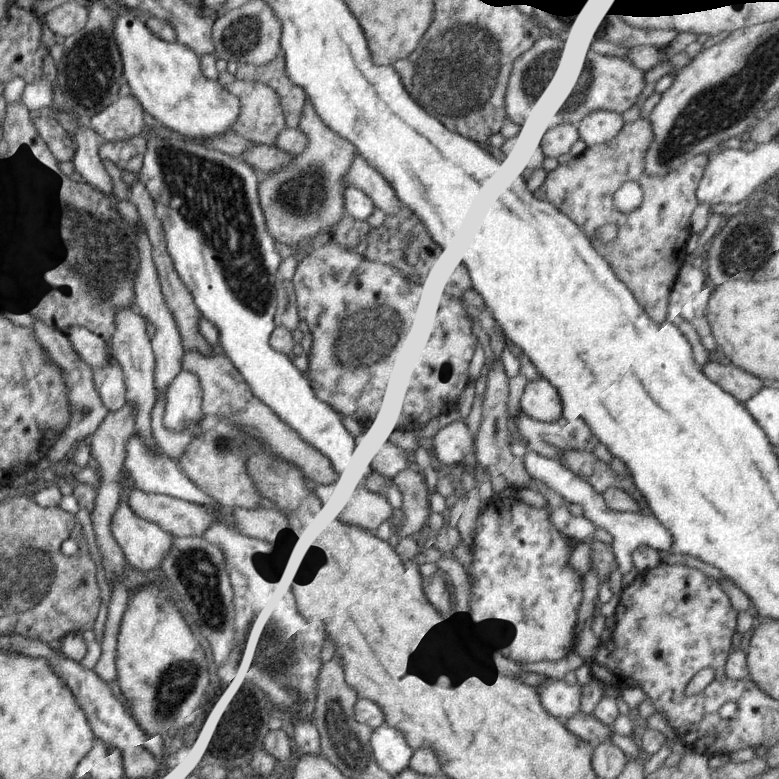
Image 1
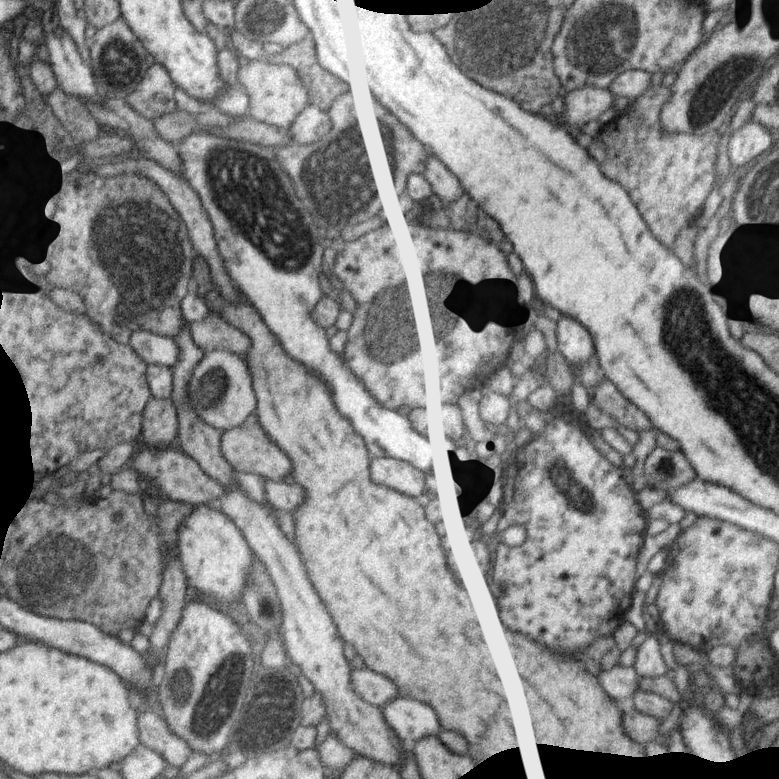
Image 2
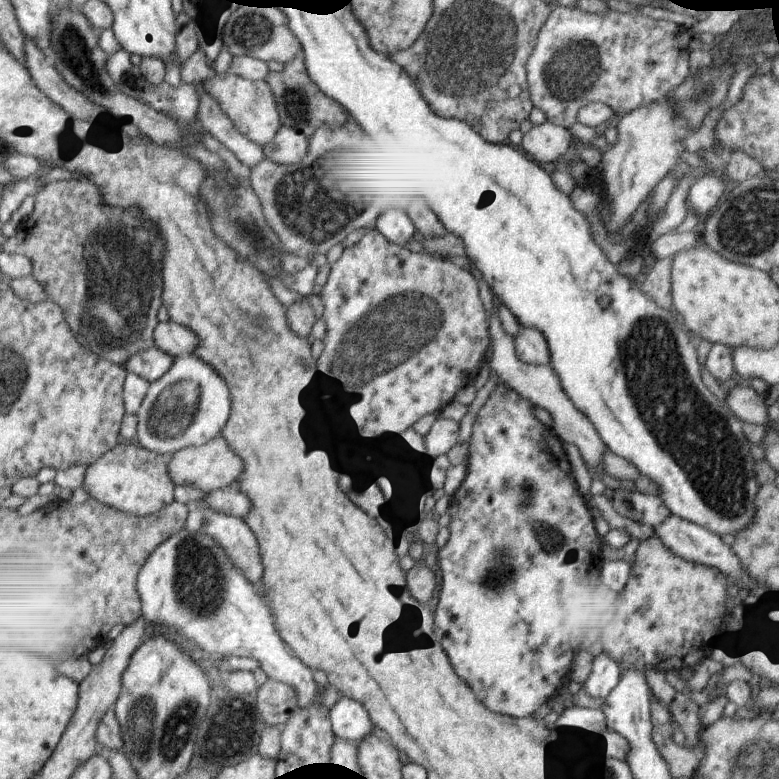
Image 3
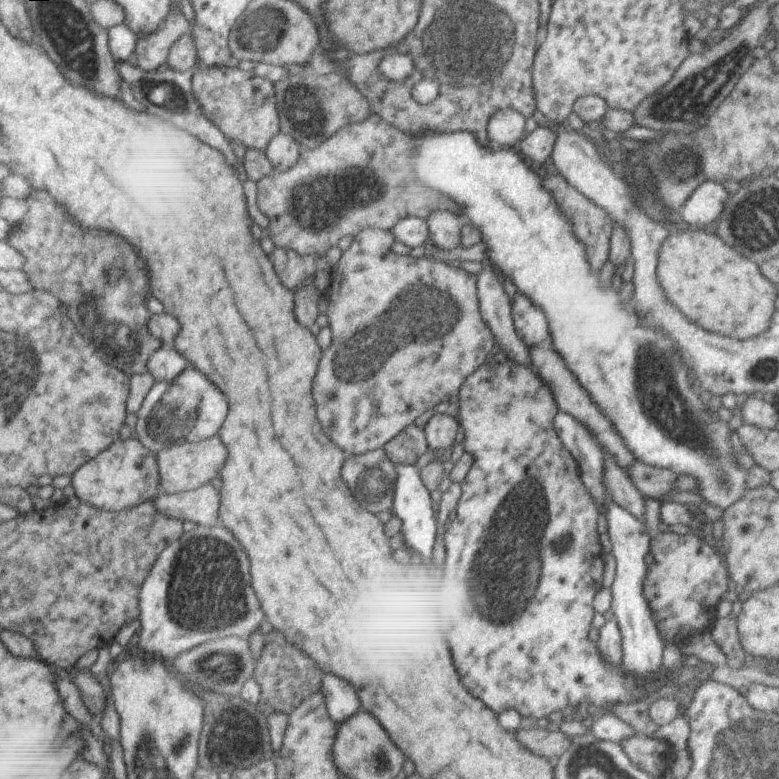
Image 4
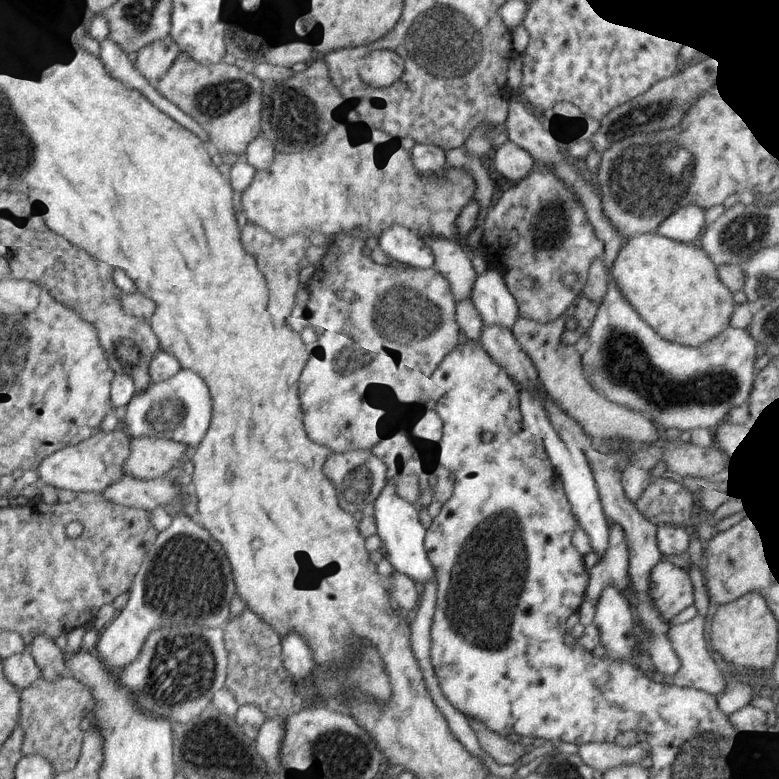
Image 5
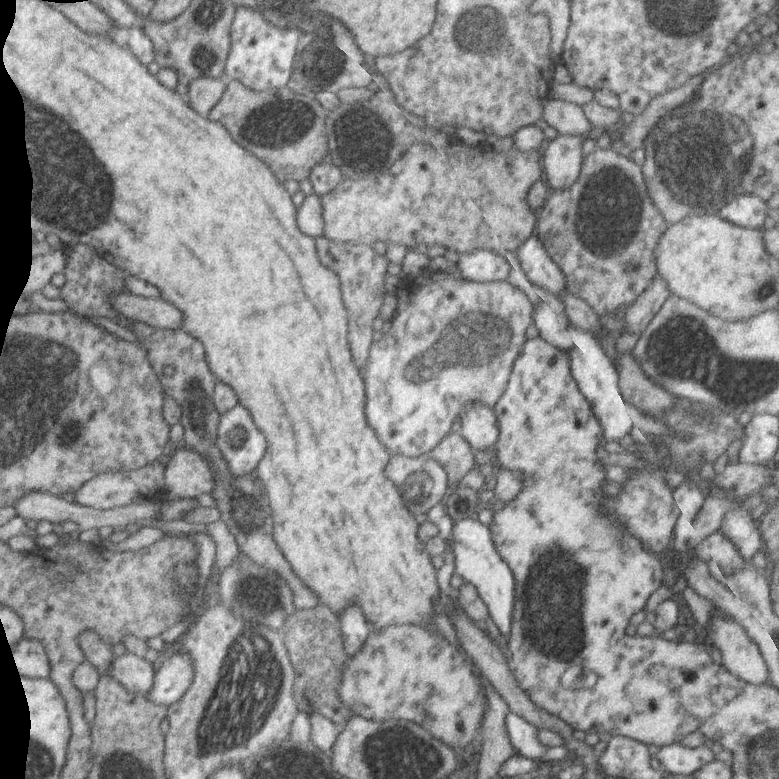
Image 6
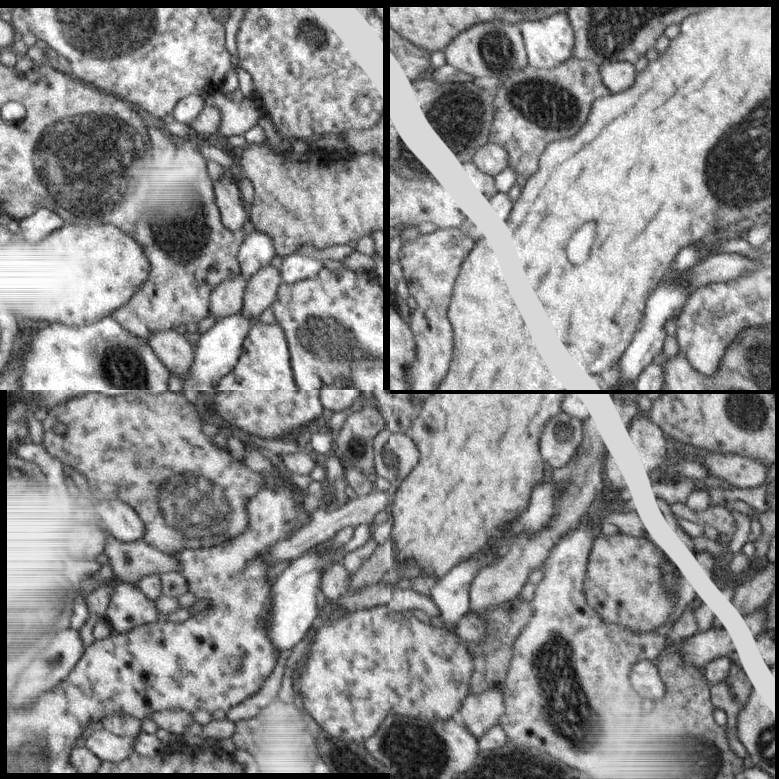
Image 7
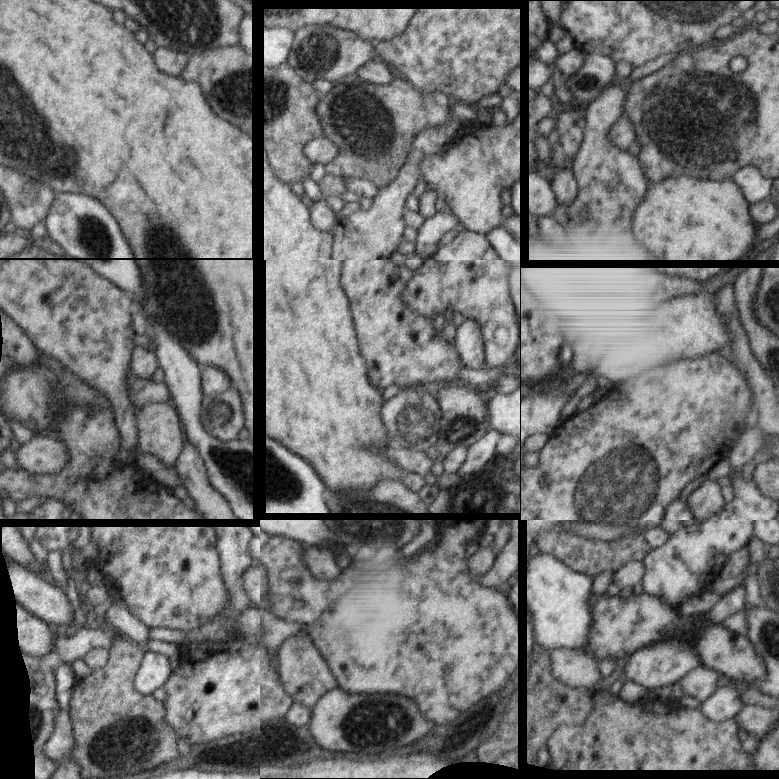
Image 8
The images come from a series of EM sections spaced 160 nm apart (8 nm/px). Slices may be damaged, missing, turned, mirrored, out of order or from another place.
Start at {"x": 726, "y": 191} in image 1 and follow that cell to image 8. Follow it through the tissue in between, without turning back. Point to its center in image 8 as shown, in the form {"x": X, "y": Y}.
{"x": 756, "y": 188}

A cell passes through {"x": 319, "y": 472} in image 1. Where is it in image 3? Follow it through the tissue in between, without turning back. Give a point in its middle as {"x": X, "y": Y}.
{"x": 175, "y": 340}

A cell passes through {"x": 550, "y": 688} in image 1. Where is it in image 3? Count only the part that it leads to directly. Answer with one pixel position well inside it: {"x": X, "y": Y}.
{"x": 578, "y": 720}

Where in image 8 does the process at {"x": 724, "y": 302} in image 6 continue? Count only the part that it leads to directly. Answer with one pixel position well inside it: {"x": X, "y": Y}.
{"x": 700, "y": 225}

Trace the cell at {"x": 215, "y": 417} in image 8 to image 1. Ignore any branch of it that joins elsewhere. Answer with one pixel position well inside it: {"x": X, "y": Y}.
{"x": 184, "y": 399}

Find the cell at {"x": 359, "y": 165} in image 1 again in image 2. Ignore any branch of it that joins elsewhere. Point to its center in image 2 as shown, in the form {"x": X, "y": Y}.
{"x": 447, "y": 187}

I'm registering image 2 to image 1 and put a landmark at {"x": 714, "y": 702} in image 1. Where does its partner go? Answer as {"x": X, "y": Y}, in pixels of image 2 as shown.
{"x": 758, "y": 666}

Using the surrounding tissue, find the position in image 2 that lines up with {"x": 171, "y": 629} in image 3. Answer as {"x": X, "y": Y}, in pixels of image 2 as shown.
{"x": 209, "y": 616}

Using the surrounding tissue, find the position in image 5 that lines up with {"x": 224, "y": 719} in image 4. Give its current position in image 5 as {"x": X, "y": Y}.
{"x": 193, "y": 717}

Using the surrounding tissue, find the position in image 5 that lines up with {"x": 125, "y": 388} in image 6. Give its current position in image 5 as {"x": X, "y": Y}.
{"x": 71, "y": 361}

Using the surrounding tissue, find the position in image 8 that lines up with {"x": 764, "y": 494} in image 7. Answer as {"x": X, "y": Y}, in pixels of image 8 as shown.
{"x": 39, "y": 484}

